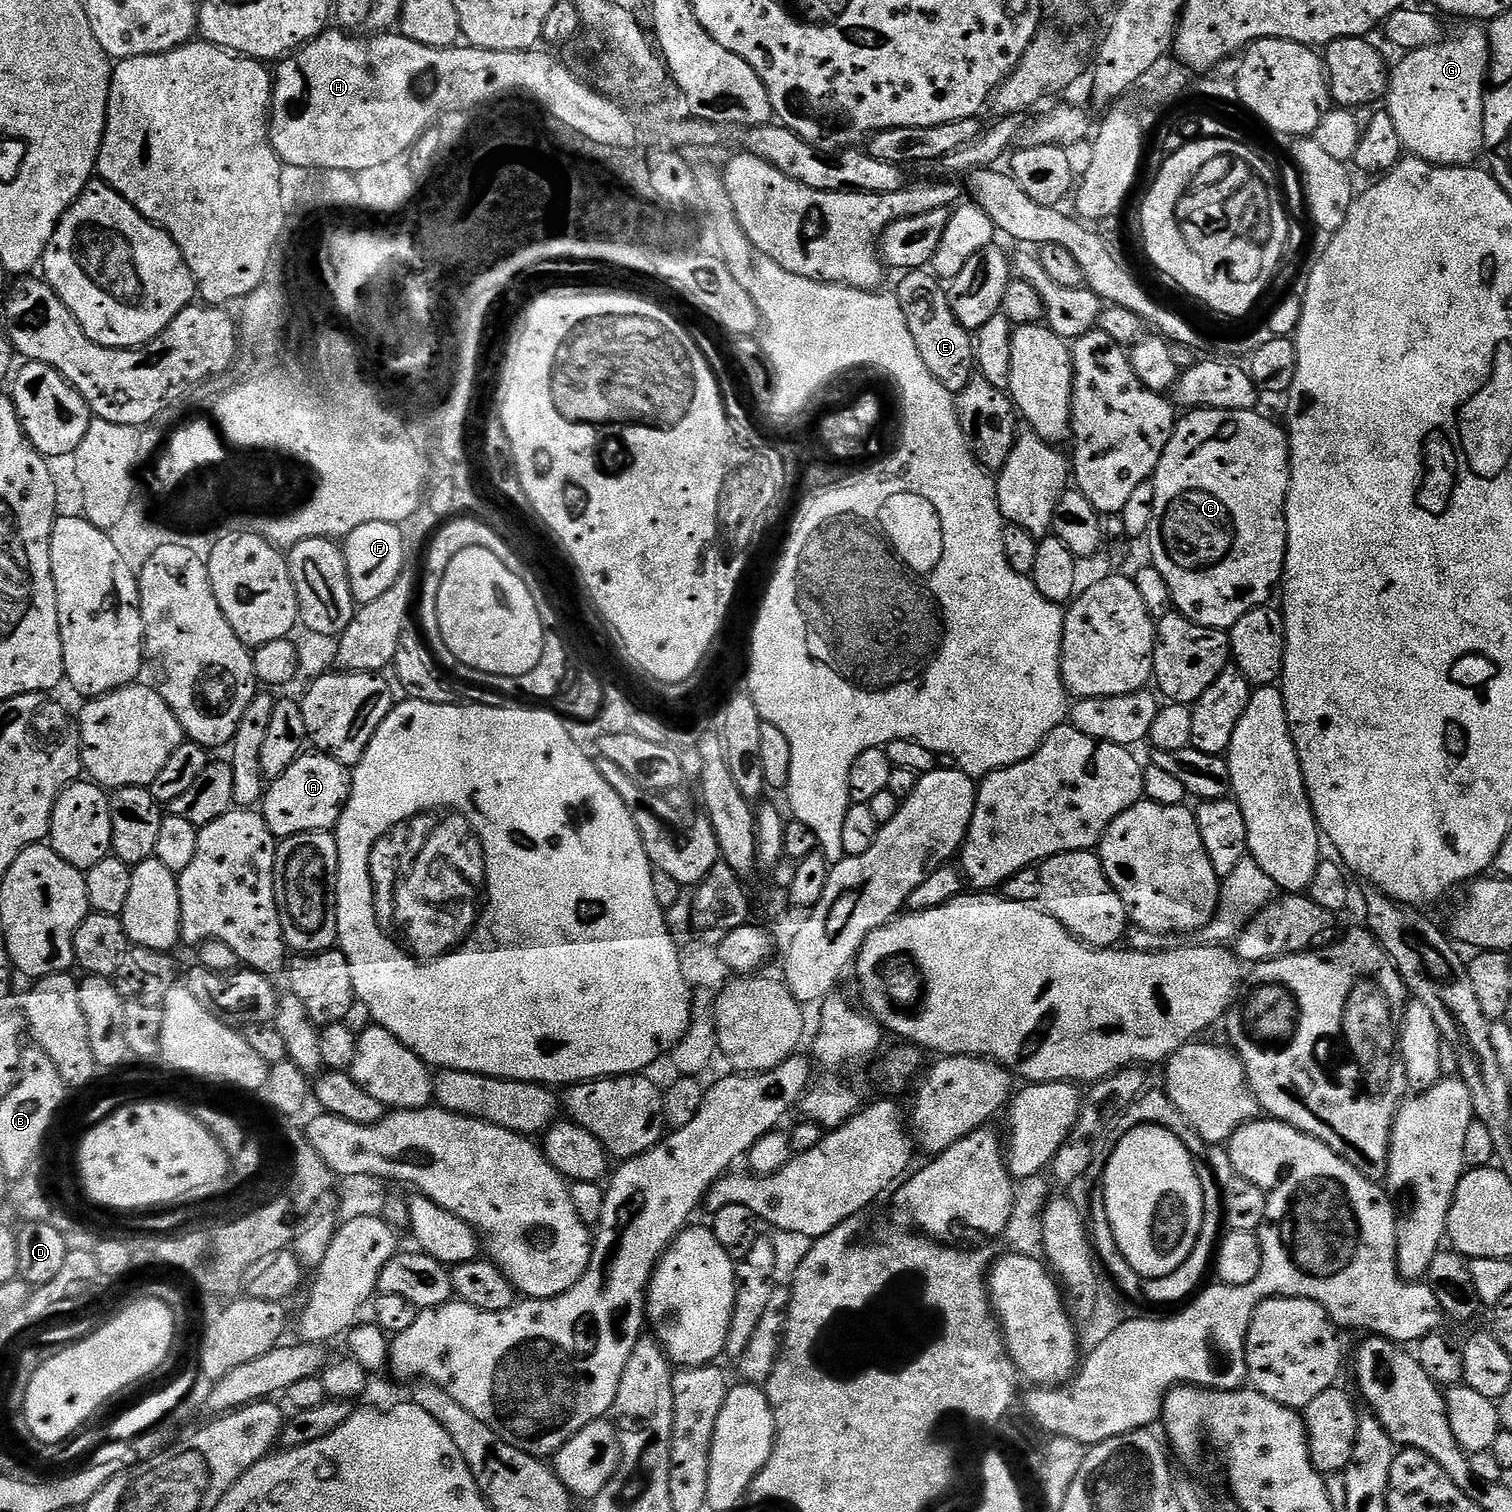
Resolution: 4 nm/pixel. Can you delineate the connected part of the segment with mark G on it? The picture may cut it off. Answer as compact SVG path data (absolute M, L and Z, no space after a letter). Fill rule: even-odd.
M1483 27L1465 28L1468 29L1453 40L1444 38L1401 55L1388 78L1386 111L1394 118L1405 153L1438 166L1475 165L1484 146L1484 94L1490 45Z

